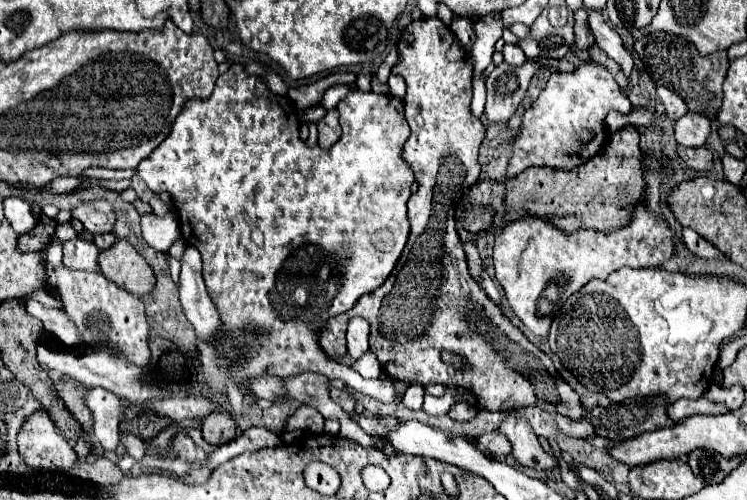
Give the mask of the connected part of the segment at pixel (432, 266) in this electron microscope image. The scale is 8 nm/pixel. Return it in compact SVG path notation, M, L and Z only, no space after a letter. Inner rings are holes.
M421 17L421 19L415 19L411 25L407 25L407 27L403 29L403 33L401 33L399 43L397 43L397 53L399 53L399 61L395 63L393 73L401 75L401 77L405 79L405 83L407 83L407 95L405 95L403 101L405 101L405 117L407 117L409 127L411 127L411 137L407 139L407 145L405 145L405 153L403 153L403 155L407 157L407 163L411 165L411 169L413 169L413 173L415 173L415 179L417 179L417 183L419 183L417 193L413 193L411 199L409 199L411 233L409 233L407 245L405 245L405 249L403 249L403 255L409 255L409 259L407 259L405 263L403 263L403 261L397 263L395 269L393 269L393 273L387 277L387 281L385 281L379 289L375 289L373 293L363 295L347 313L337 315L337 317L331 317L331 321L325 323L325 327L319 331L319 345L321 345L323 353L327 353L329 357L341 357L341 355L345 355L345 331L347 331L348 322L350 318L354 316L363 317L363 319L369 321L369 325L371 325L371 351L379 357L381 369L383 369L391 379L395 379L395 381L403 381L403 383L407 383L407 385L415 385L415 383L417 383L417 385L441 383L441 385L445 385L445 387L455 385L455 387L459 387L459 389L469 391L469 393L477 399L479 409L487 409L487 411L521 409L521 407L533 405L533 407L541 407L541 409L545 409L545 411L549 411L549 413L555 413L555 415L557 415L557 413L559 413L559 415L565 415L565 417L575 419L575 421L583 419L583 417L585 417L585 411L583 411L583 405L581 405L581 401L579 401L577 391L571 389L571 385L557 373L553 361L551 361L539 347L535 347L535 345L501 313L501 309L485 295L485 291L473 281L473 277L471 277L469 271L467 271L467 261L465 261L465 257L463 257L463 245L461 245L461 241L459 241L459 237L457 237L457 231L455 231L455 205L457 205L459 197L463 197L467 185L473 185L473 183L477 181L477 177L479 177L479 169L481 169L481 167L479 167L479 161L477 161L477 151L479 151L479 145L481 145L481 141L483 141L483 137L485 137L485 135L483 135L483 133L485 133L485 127L483 127L481 119L473 117L473 113L471 113L471 79L473 79L471 55L469 55L465 49L459 47L459 41L457 41L455 33L453 33L439 17ZM429 271L441 271L441 273L437 273L435 277L425 275L425 273L429 273ZM443 349L451 349L453 353L459 353L461 357L467 357L467 369L451 369L451 365L443 365L443 361L441 361L441 357L439 357L439 353L441 353Z

